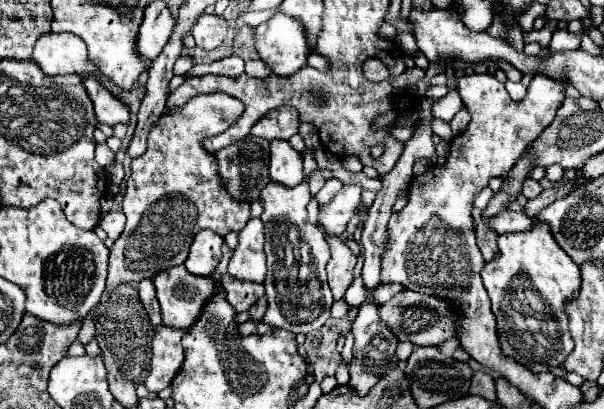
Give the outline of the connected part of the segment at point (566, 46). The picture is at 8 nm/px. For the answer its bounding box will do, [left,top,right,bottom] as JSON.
[549,28,588,52]

